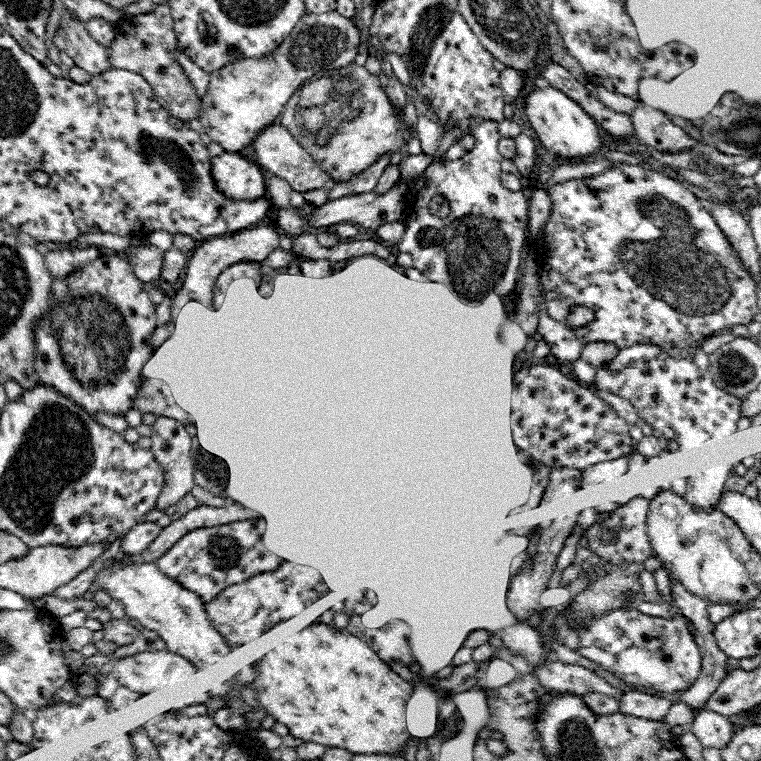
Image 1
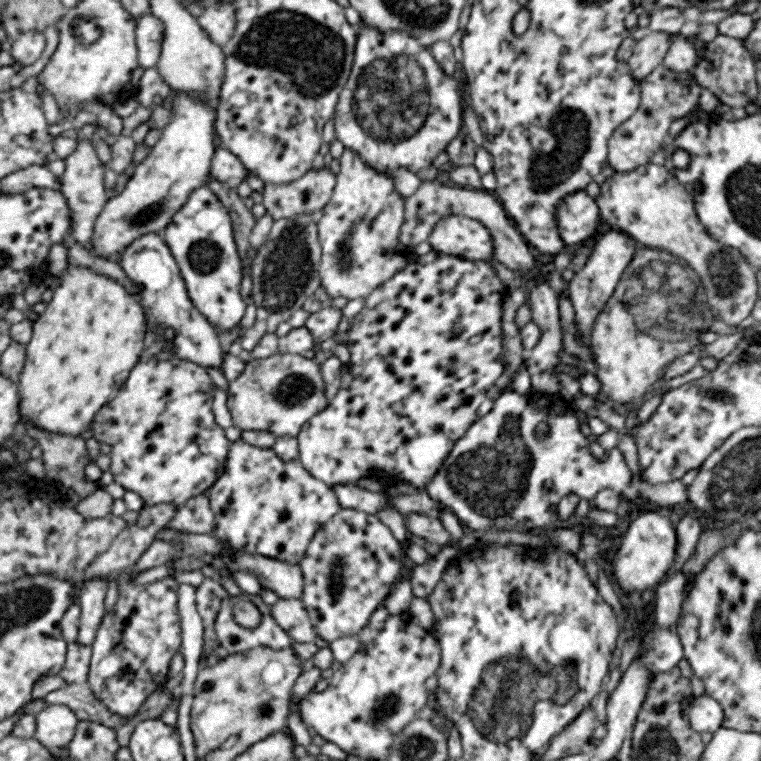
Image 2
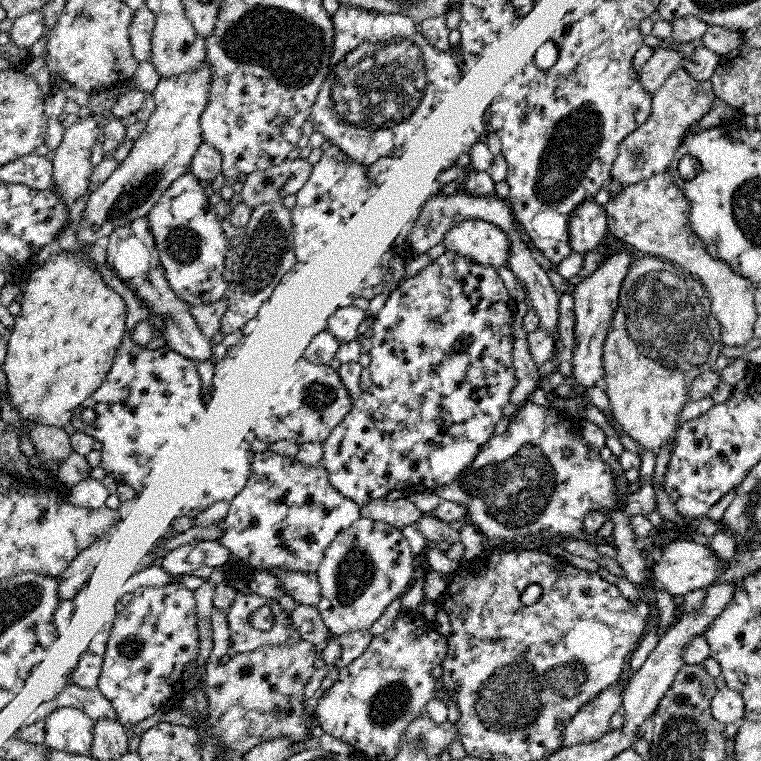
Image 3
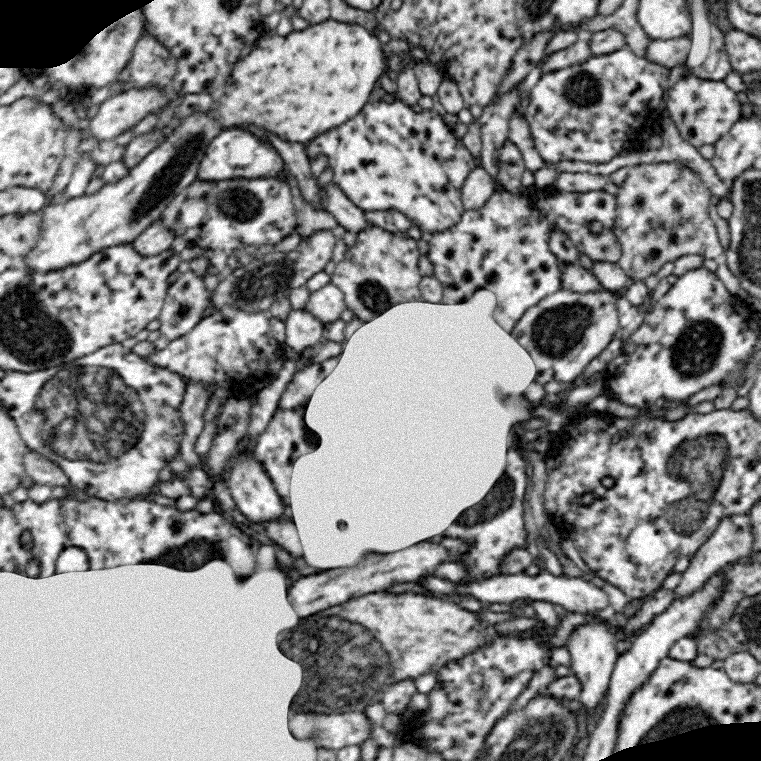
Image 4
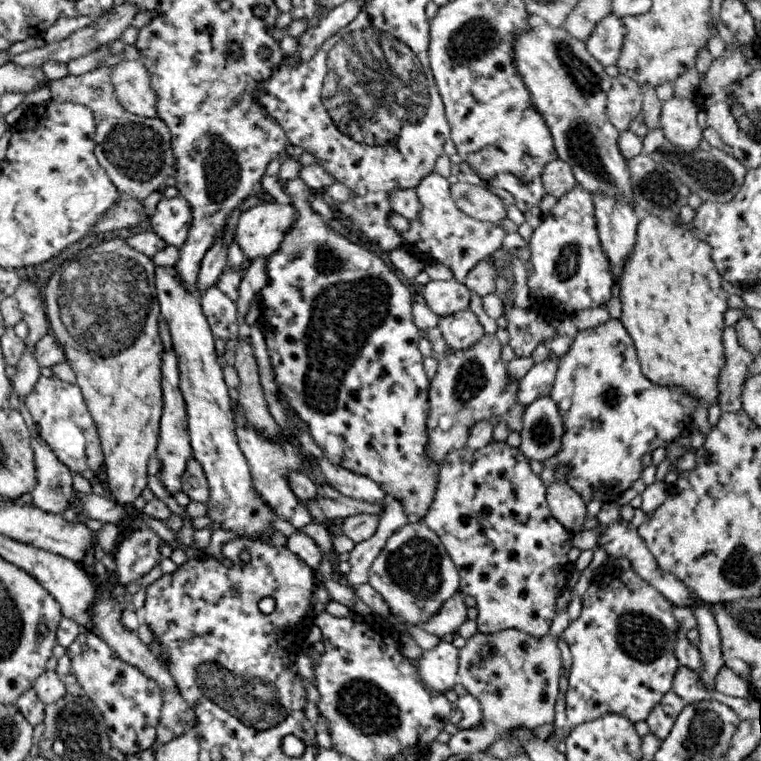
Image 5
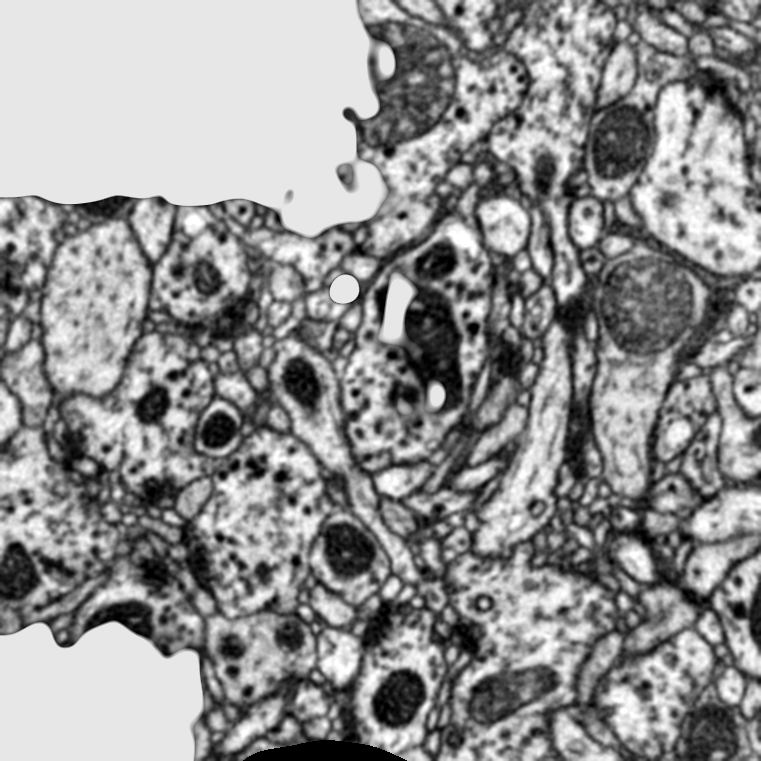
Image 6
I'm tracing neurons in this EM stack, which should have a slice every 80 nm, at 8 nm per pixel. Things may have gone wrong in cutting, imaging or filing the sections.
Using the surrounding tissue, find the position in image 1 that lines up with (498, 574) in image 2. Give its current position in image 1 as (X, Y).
(566, 264)

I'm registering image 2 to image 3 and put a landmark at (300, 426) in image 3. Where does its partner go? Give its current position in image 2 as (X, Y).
(277, 414)

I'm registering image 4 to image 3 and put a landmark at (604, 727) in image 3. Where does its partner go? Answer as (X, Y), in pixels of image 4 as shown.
(737, 547)

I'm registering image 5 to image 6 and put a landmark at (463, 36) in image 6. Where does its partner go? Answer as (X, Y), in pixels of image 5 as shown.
(314, 39)

